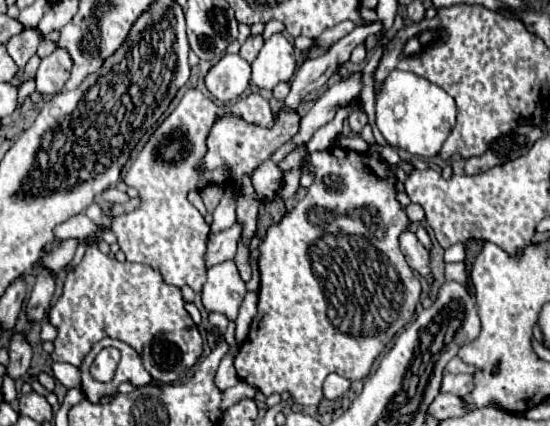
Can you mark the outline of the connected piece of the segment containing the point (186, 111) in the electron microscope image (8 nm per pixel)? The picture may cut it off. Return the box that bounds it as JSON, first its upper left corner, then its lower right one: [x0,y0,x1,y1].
[112,91,272,291]

